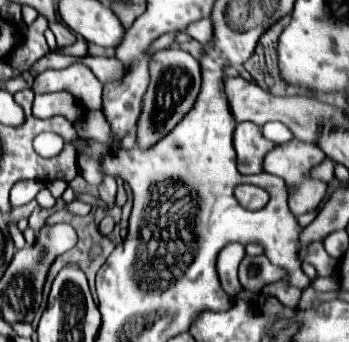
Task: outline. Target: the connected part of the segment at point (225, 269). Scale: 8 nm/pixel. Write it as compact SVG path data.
M231 243L231 245L223 247L223 251L219 253L217 273L219 273L225 293L229 293L229 297L235 297L243 289L237 279L237 269L239 269L239 263L243 261L243 257L245 257L245 247L239 243Z

